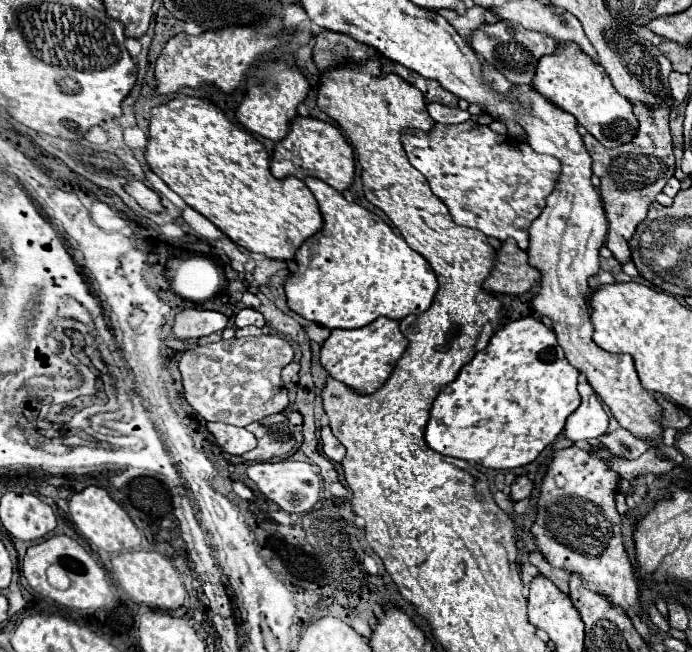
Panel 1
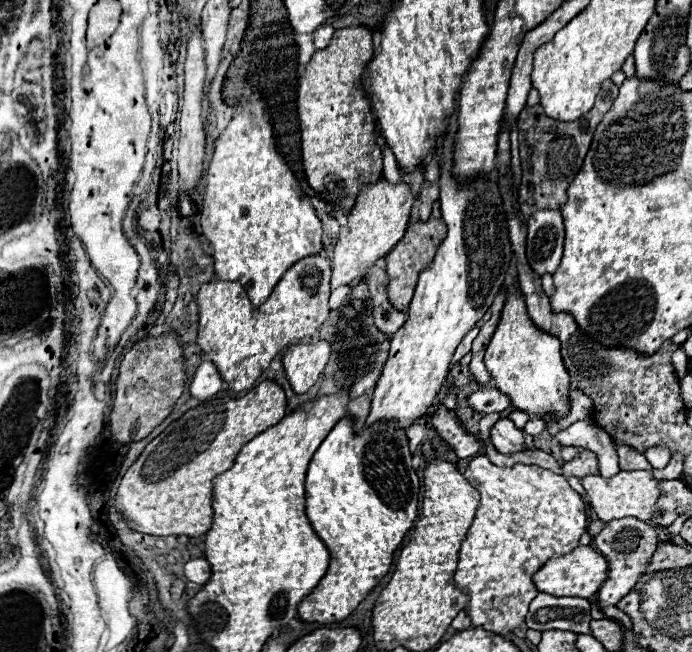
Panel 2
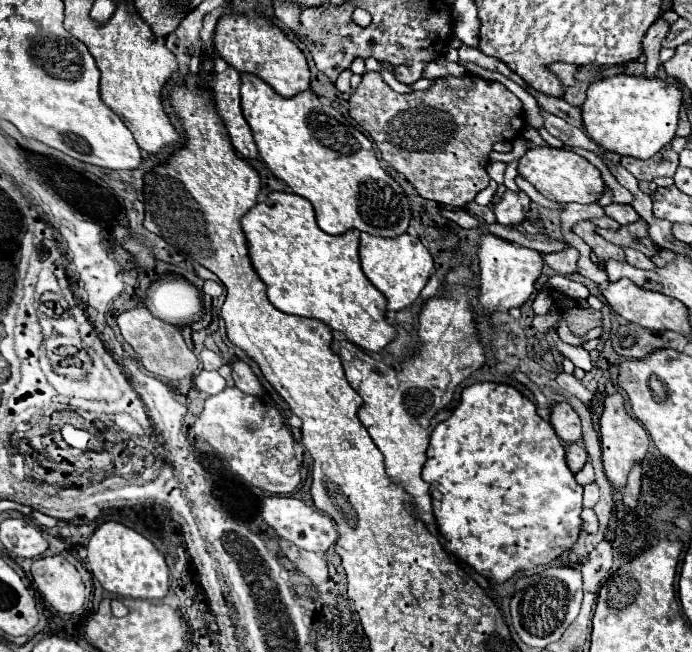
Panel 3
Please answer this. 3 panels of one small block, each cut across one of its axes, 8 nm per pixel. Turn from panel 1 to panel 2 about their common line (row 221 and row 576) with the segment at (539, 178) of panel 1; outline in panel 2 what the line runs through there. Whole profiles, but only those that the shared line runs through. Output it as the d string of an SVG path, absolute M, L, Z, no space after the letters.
M478 456L472 458L468 470L464 470L462 476L468 480L468 484L478 490L480 504L466 532L466 540L460 546L458 566L454 572L454 586L466 592L470 598L464 612L468 612L472 626L482 626L500 636L508 636L524 622L528 606L538 594L538 588L532 582L538 568L542 568L546 560L570 554L578 546L578 540L586 532L588 522L586 502L568 486L566 478L540 466L496 466L486 456Z

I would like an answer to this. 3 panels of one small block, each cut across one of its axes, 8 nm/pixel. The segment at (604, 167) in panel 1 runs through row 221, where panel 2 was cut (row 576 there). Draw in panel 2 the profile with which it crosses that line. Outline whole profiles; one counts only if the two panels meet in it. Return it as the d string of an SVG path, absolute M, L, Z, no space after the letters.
M632 518L612 520L606 524L606 528L600 534L594 536L596 550L608 560L608 578L602 584L602 588L598 590L598 604L602 608L616 606L618 600L622 600L628 592L632 592L632 588L644 576L644 572L650 564L650 556L654 556L654 552L656 552L658 540L660 540L660 536L654 526L650 526L642 520L632 520Z

